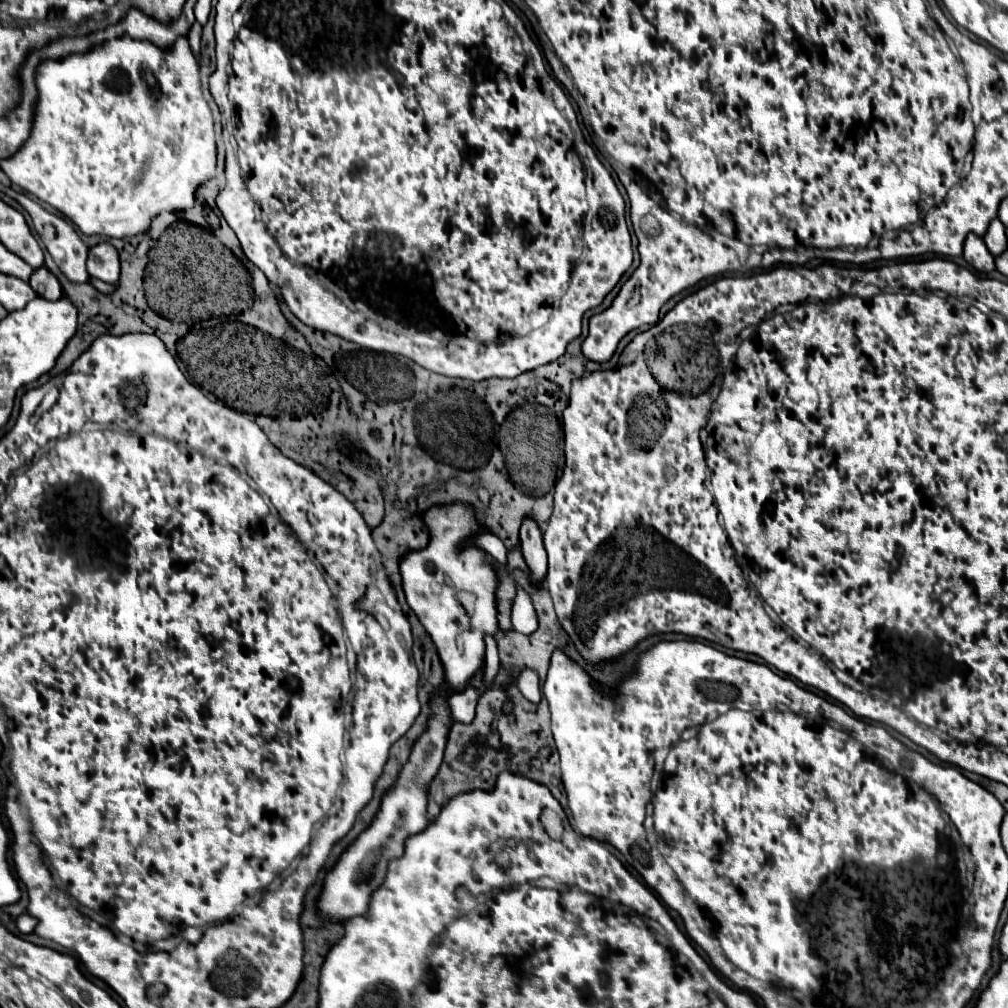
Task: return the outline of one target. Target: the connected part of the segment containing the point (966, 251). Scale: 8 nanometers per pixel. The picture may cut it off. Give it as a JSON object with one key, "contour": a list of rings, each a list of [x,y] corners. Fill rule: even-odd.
{"contour":[[[975,233],[967,235],[965,247],[963,247],[963,257],[969,265],[973,265],[981,273],[989,273],[995,269],[995,257],[989,253],[987,245],[977,237]]]}

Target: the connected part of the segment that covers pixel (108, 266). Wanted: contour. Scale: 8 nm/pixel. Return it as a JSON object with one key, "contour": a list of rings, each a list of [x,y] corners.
{"contour":[[[101,243],[89,251],[87,273],[93,279],[115,285],[119,281],[119,255],[109,243]]]}

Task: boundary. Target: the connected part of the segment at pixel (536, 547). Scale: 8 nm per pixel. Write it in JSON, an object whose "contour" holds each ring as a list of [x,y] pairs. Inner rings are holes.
{"contour":[[[525,517],[521,525],[521,551],[531,567],[535,583],[541,583],[547,573],[547,553],[543,549],[543,531],[533,517]]]}

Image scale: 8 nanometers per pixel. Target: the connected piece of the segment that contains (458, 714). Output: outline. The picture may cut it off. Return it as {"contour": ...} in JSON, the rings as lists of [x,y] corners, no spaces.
{"contour":[[[465,689],[463,693],[455,693],[451,697],[451,717],[453,721],[461,721],[461,723],[471,723],[475,717],[475,707],[479,701],[479,695],[485,689]]]}

